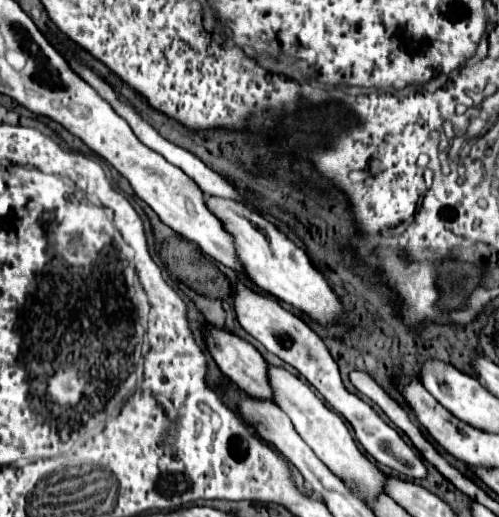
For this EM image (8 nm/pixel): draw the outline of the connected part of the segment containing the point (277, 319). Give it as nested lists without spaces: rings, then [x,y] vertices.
[[[242,281],[236,283],[234,311],[236,311],[238,323],[242,325],[242,329],[246,329],[246,333],[250,333],[254,339],[258,339],[270,353],[280,357],[284,363],[298,369],[300,375],[304,375],[308,379],[308,383],[322,393],[322,397],[330,403],[330,407],[352,425],[356,439],[360,441],[360,445],[366,449],[366,453],[370,457],[374,457],[380,465],[390,467],[392,471],[398,471],[412,479],[424,479],[428,475],[428,469],[426,469],[422,457],[404,443],[404,439],[398,435],[398,431],[388,427],[368,403],[364,403],[360,397],[346,391],[346,387],[340,381],[338,365],[332,359],[328,347],[324,345],[322,337],[318,337],[308,327],[308,323],[304,319],[300,319],[292,311],[284,309],[272,295],[258,293],[258,291],[246,287]]]

